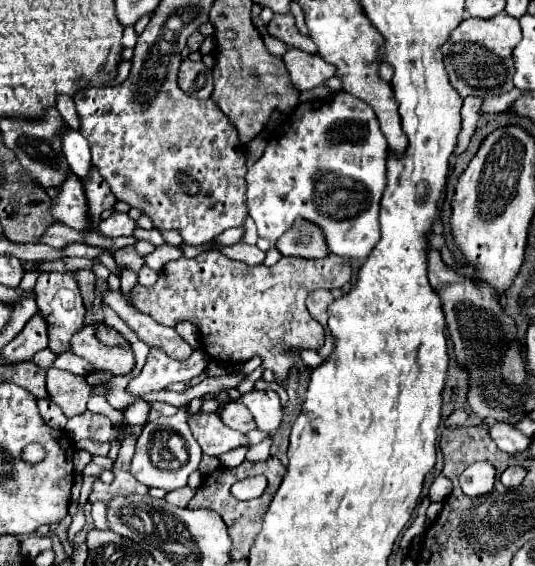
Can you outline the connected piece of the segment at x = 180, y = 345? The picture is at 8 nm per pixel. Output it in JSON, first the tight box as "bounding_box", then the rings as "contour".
{"bounding_box":[104,291,194,359],"contour":[[[108,291],[104,295],[104,303],[110,305],[118,317],[122,317],[128,327],[140,337],[140,341],[144,341],[150,347],[160,347],[164,349],[170,357],[174,359],[188,359],[194,351],[194,347],[190,347],[174,329],[164,327],[156,321],[152,321],[152,317],[136,311],[134,307],[130,307],[120,291]]]}

